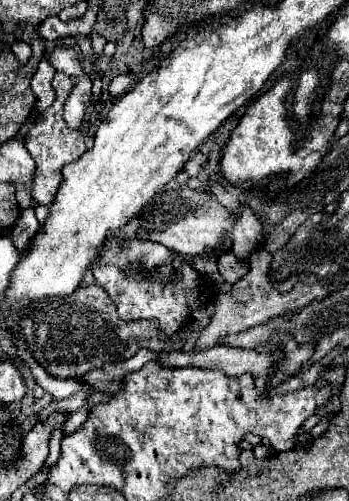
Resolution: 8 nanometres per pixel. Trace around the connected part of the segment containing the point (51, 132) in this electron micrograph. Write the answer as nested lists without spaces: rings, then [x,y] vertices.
[[[64,72],[54,74],[54,78],[52,78],[52,88],[56,94],[54,104],[50,108],[46,108],[36,118],[36,122],[32,124],[32,128],[26,134],[26,142],[24,142],[26,150],[30,152],[30,156],[36,162],[36,174],[32,180],[32,198],[38,204],[50,204],[52,202],[52,198],[56,196],[56,190],[60,188],[60,182],[62,182],[62,176],[60,176],[62,166],[78,160],[86,152],[86,146],[80,146],[80,132],[68,128],[64,122],[64,116],[62,116],[64,114],[64,102],[68,98],[72,86],[74,86],[74,82],[70,76],[66,76]]]

